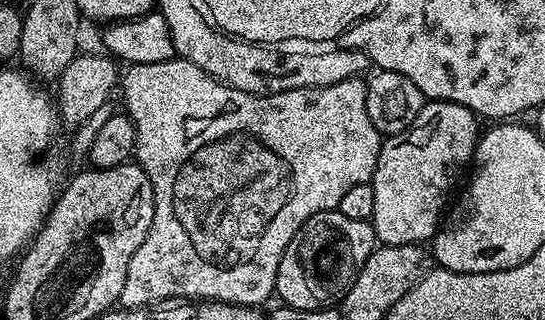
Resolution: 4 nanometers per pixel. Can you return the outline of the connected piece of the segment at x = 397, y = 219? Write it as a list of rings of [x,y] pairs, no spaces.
[[[431,100],[402,133],[383,139],[372,181],[376,194],[372,223],[379,245],[425,245],[433,241],[447,211],[446,199],[454,188],[454,179],[465,164],[467,167],[473,161],[480,135],[478,124],[479,117],[472,110],[456,102]]]

